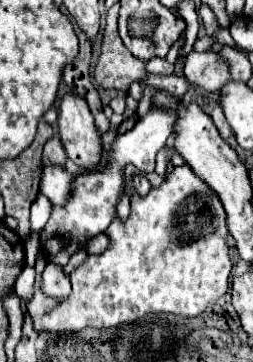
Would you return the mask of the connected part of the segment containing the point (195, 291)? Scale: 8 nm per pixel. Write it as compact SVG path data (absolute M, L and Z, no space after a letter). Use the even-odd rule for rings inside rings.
M188 164L174 168L166 180L148 192L148 196L140 196L138 192L132 192L130 196L130 216L126 220L120 220L118 216L114 222L104 230L110 244L102 254L88 254L86 262L78 266L72 272L72 292L66 298L50 298L48 294L42 294L40 288L40 274L34 282L34 296L26 304L34 328L48 330L48 332L78 332L86 326L92 328L112 328L118 324L134 322L142 318L144 314L178 314L178 316L198 316L202 314L210 304L214 304L220 296L228 292L228 276L232 270L232 262L228 256L228 228L226 224L214 224L214 232L198 238L182 238L176 224L170 224L170 218L178 218L178 210L182 208L184 200L188 196L204 196L206 198L206 210L210 214L224 214L224 208L218 200L218 196L190 170Z

